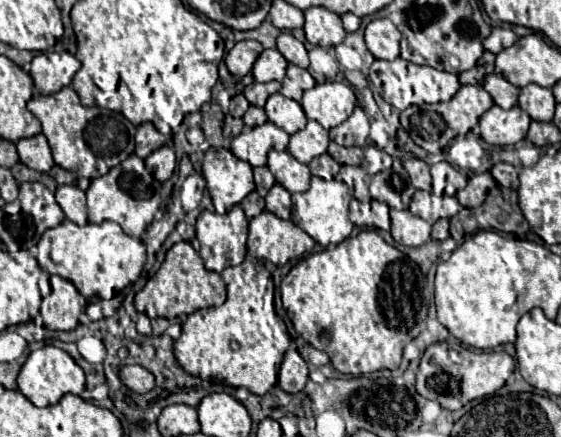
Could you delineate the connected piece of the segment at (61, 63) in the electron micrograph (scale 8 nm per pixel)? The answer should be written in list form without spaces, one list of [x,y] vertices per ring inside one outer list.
[[[68,51],[40,53],[32,59],[30,75],[34,79],[36,89],[42,95],[52,95],[68,87],[78,69],[80,69],[80,61]]]

